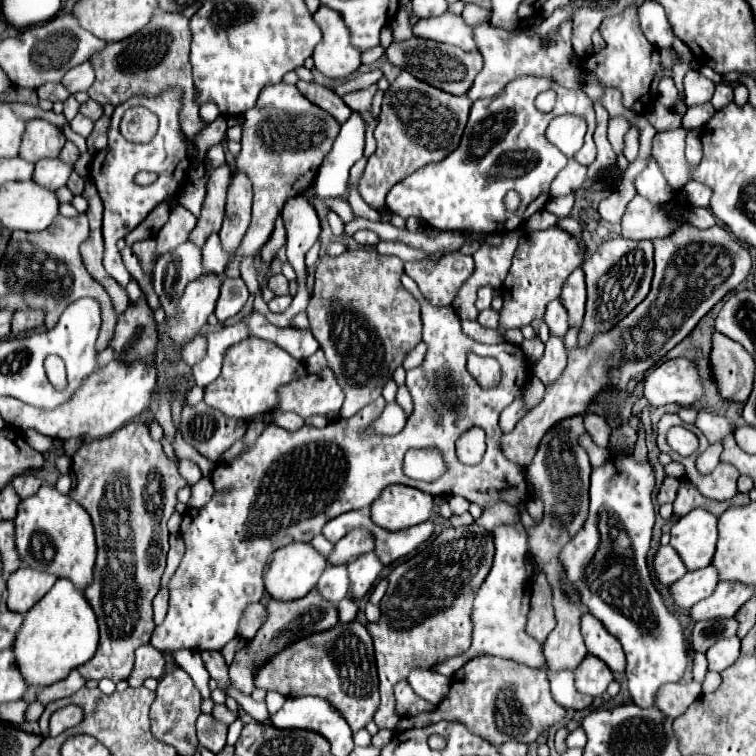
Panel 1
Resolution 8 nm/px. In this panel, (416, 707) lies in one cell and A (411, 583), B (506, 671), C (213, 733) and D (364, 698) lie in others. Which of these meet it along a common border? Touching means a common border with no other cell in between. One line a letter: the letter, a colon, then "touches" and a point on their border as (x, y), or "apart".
A: touches (395, 698)
B: touches (420, 713)
C: apart
D: apart

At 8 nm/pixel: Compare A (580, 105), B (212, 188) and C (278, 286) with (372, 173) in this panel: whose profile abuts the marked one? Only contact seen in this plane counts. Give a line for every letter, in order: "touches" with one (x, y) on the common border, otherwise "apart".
A: touches (442, 158)
B: apart
C: apart

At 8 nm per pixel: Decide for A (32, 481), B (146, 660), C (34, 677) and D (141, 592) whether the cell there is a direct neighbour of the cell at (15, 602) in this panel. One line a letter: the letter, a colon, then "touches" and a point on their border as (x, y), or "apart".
A: apart
B: apart
C: touches (42, 596)
D: apart

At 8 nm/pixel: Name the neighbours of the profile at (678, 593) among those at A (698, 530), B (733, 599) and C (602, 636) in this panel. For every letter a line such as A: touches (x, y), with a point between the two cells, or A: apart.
A: touches (700, 568)
B: touches (705, 597)
C: apart

